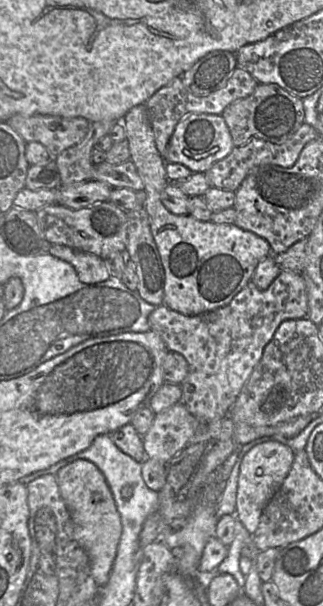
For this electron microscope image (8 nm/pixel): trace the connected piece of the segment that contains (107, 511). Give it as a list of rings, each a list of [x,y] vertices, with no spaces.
[[[75,460],[55,476],[61,498],[71,515],[74,538],[87,553],[91,575],[100,588],[109,579],[122,530],[112,492],[100,469],[89,460]]]

